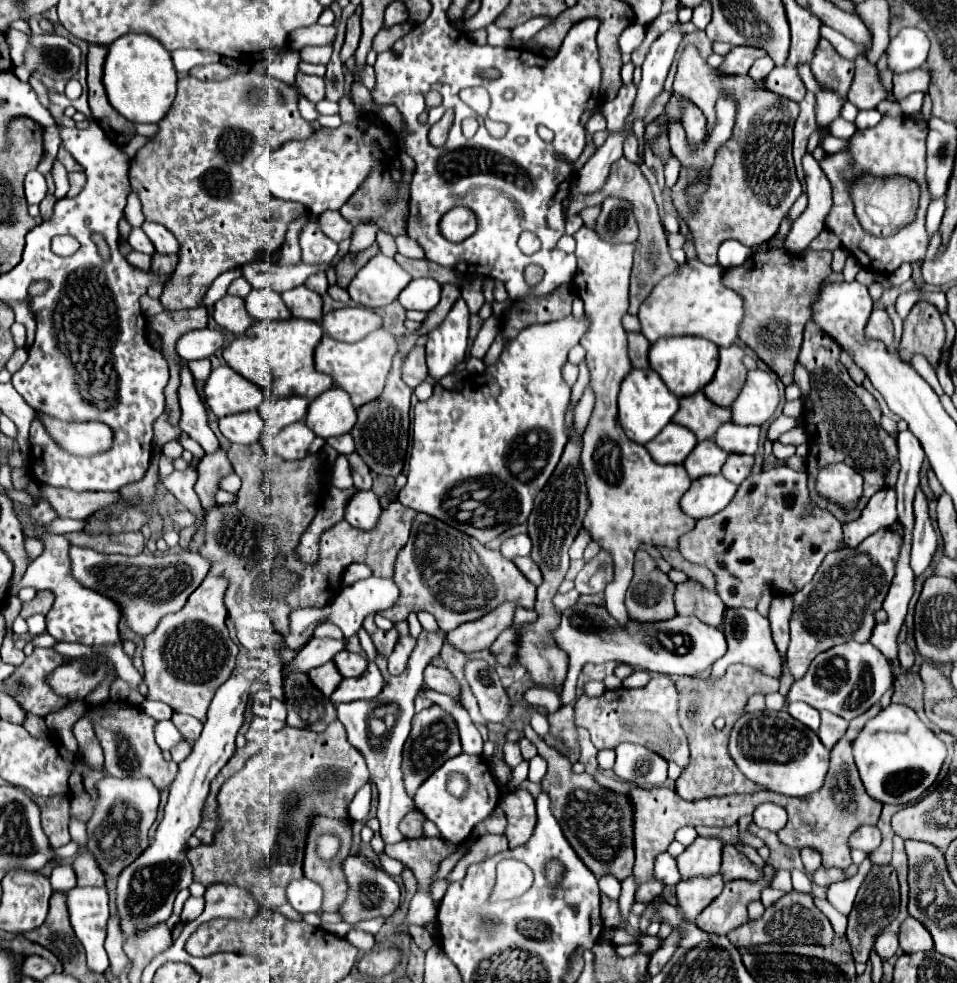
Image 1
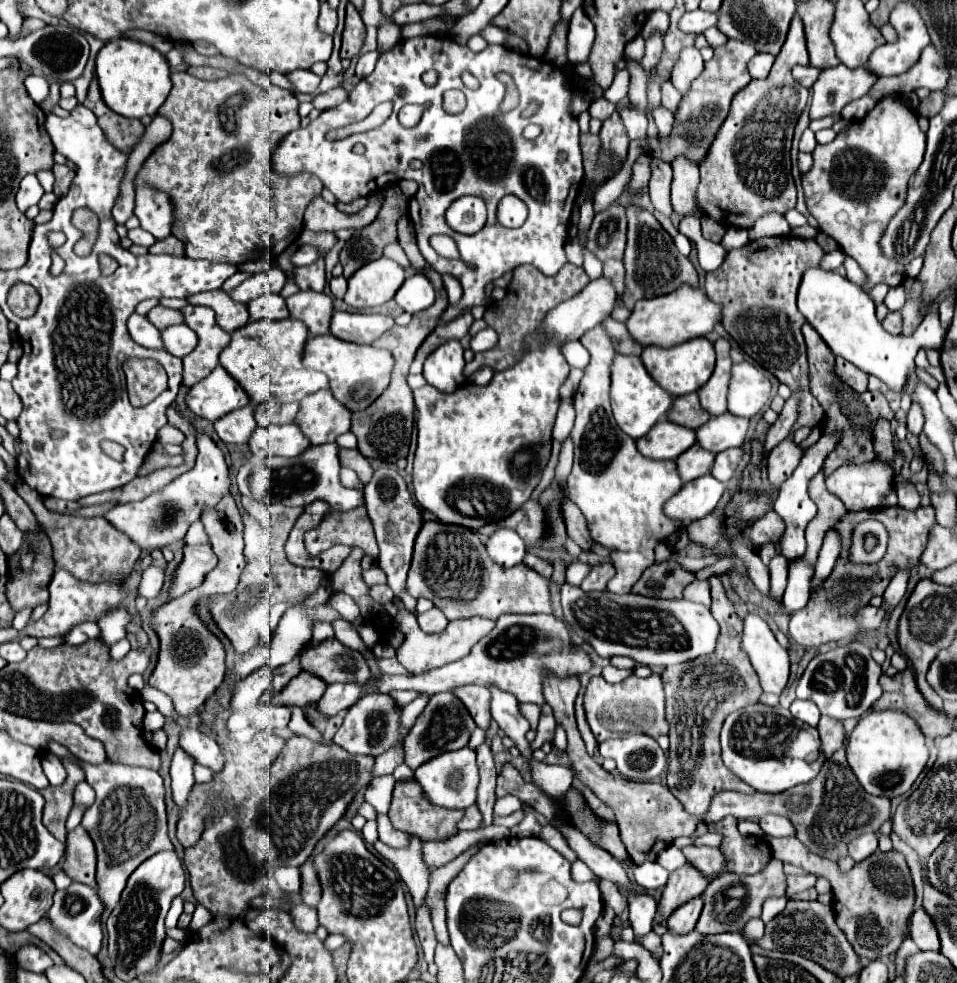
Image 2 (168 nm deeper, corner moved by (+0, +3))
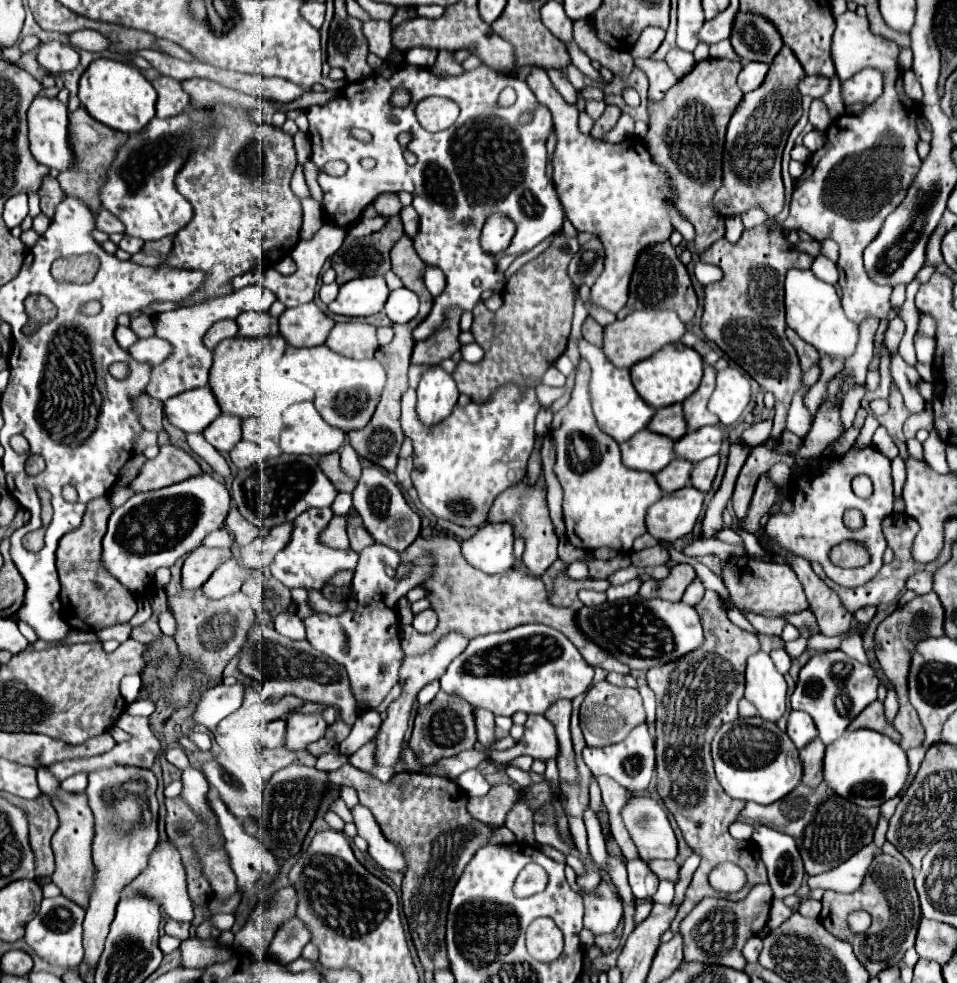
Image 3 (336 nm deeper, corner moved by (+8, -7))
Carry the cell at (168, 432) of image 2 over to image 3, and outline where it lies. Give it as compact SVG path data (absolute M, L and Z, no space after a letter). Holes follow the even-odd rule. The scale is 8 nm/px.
M146 392L140 394L140 398L136 398L136 402L132 402L138 410L138 416L140 416L140 424L146 428L146 430L152 430L152 432L160 432L162 430L162 402L148 396Z

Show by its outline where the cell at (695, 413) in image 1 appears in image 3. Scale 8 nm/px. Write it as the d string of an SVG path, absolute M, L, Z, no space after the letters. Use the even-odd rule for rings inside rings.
M672 404L672 406L660 408L654 414L654 418L648 422L648 430L656 432L656 434L664 434L672 440L680 440L688 432L684 416L682 416L682 406Z

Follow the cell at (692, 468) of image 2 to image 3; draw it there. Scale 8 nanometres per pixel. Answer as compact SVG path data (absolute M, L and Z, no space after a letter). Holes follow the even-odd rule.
M674 458L672 464L668 464L664 470L656 474L656 482L666 494L670 494L690 484L690 472L692 472L692 462L684 458Z

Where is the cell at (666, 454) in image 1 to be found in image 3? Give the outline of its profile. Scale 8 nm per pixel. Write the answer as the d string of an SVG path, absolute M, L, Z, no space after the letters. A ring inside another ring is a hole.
M644 428L640 430L640 434L634 434L634 438L624 442L620 450L622 450L624 466L632 470L644 470L644 472L656 474L658 470L662 470L672 462L674 440Z

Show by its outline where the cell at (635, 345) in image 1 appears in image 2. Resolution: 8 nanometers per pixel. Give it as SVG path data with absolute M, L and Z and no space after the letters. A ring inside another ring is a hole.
M608 318L604 324L606 324L606 328L608 328L608 332L610 332L612 340L614 340L614 348L616 348L618 354L634 354L634 356L642 354L642 344L638 344L630 336L624 322L616 322L614 318Z

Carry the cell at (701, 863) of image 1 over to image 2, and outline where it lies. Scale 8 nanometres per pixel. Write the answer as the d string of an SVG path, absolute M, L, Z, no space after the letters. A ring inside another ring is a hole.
M684 864L682 868L674 870L660 898L660 904L664 904L664 916L668 916L672 908L688 902L692 896L702 894L708 884L710 880L692 864Z

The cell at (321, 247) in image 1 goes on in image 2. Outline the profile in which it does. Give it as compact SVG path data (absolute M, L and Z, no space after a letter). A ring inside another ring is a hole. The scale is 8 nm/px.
M302 244L302 246L294 252L292 262L294 262L296 266L308 266L308 264L316 262L318 258L320 258L320 248L318 248L318 246L314 246L314 244Z

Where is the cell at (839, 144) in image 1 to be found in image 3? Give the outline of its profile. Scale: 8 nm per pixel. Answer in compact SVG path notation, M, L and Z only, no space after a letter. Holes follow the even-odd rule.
M812 130L804 136L804 146L810 150L810 152L816 152L820 146L824 146L824 134L818 132L818 130Z

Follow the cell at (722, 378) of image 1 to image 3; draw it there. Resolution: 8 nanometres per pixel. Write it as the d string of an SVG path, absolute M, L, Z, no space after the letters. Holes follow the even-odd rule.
M706 364L700 388L690 398L686 398L682 402L684 422L686 422L688 430L696 430L696 428L702 428L702 426L720 424L720 420L706 410L706 404L708 404L708 398L710 398L714 386L716 386L716 370L710 364Z

